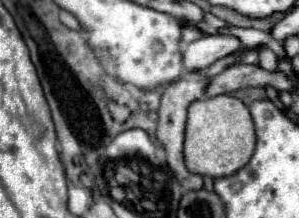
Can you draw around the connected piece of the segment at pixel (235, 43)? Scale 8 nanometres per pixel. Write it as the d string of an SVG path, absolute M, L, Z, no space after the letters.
M209 35L199 41L193 41L185 47L183 65L185 71L201 71L213 65L217 59L239 53L243 49L241 41L233 35Z

